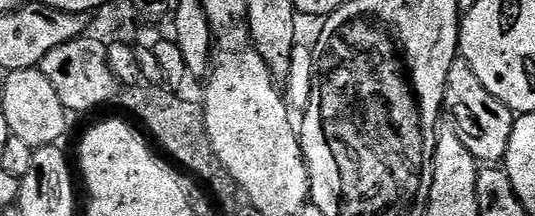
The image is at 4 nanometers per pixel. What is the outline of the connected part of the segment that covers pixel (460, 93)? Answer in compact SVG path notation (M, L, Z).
M461 57L454 60L449 68L445 104L454 122L454 128L457 129L464 147L472 151L475 161L498 163L505 158L508 143L512 139L516 114L507 105L500 103L500 99L496 99L496 95L492 95L488 87L484 87L468 65L468 61Z

